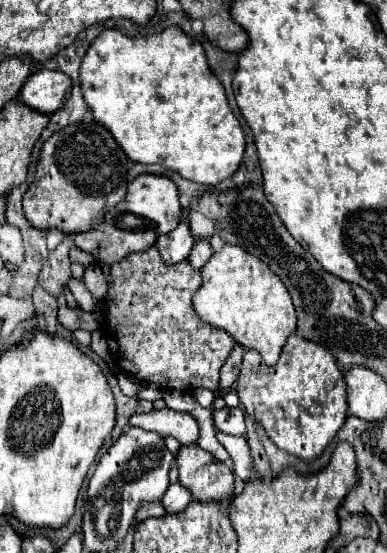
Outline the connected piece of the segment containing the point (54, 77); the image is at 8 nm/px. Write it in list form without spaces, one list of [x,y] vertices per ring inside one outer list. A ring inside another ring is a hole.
[[[40,68],[26,80],[26,84],[18,94],[18,100],[30,110],[48,116],[66,102],[68,92],[70,92],[70,78],[66,78],[66,74],[58,70]]]

